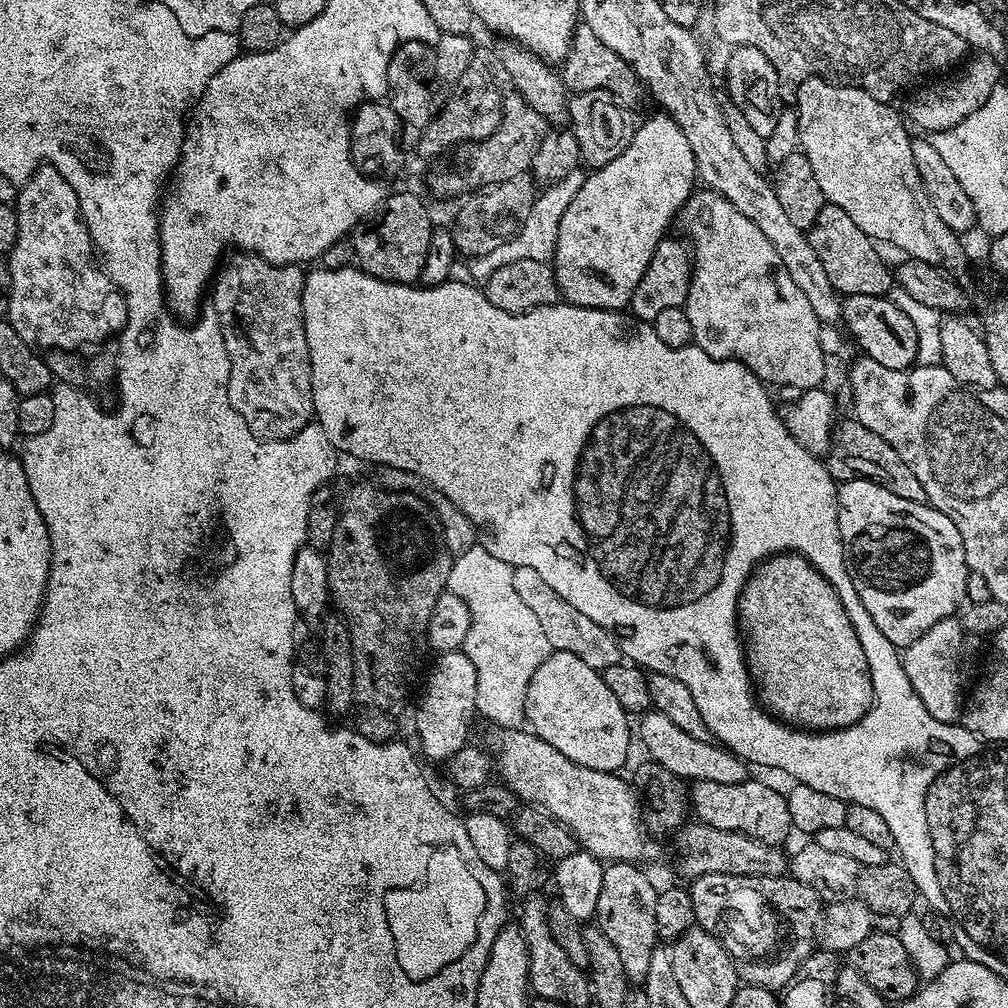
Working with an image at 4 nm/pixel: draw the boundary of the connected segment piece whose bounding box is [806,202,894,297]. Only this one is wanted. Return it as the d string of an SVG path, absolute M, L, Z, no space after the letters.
M825 202L814 226L807 229L806 235L810 246L814 246L814 254L818 254L818 262L822 262L822 270L826 270L826 278L830 278L830 282L836 287L841 297L854 294L883 296L889 291L888 287L889 289L893 287L894 276L890 268L884 265L883 258L880 257L879 250L881 249L862 230L858 230L858 225L852 221L850 214L846 214L846 210Z

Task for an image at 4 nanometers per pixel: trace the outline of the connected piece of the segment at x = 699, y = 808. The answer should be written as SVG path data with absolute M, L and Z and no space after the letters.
M749 778L737 784L697 780L690 788L690 808L699 823L709 824L718 830L745 832L747 836L753 836L767 844L783 845L785 843L783 840L788 835L793 835L794 832L787 795L783 791L775 792L770 785L763 784L762 781L755 780L755 778Z

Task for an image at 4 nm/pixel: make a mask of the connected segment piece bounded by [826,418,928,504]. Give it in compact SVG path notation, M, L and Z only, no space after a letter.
M848 418L848 421L841 423L833 431L832 444L828 447L826 463L828 473L838 482L845 480L872 480L876 484L881 484L886 490L898 494L898 498L910 498L910 502L919 504L928 503L926 490L922 490L922 482L918 482L918 477L910 471L910 466L902 462L898 450L890 446L874 430L866 430L855 418Z

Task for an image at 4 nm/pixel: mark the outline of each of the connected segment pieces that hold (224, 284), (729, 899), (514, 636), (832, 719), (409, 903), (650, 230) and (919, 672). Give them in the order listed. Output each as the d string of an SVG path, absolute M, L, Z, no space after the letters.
M237 251L223 261L210 288L210 308L218 314L222 338L226 338L226 354L230 358L230 406L238 410L246 426L250 426L253 434L261 440L288 440L314 420L310 346L306 346L306 326L302 314L305 275L305 269L301 265L271 264L261 256Z
M706 874L705 876L695 877L691 881L690 891L693 898L694 914L696 915L696 924L704 928L711 936L719 936L722 946L730 955L736 964L736 975L740 977L744 984L753 984L763 988L773 990L782 990L792 981L794 974L802 966L802 962L810 953L814 951L814 945L818 940L818 929L822 919L822 901L817 896L816 891L802 882L793 880L791 875L782 876L735 876L734 874Z
M482 546L466 550L452 561L447 591L458 594L466 602L470 614L470 631L462 651L477 668L477 700L475 711L480 712L497 729L514 728L525 723L526 690L534 670L553 651L538 617L522 602L514 590L512 565L494 558Z
M782 552L756 565L740 591L736 614L754 691L776 719L808 730L835 730L854 726L872 709L874 686L862 642L858 642L858 630L854 630L854 622L850 622L834 586L805 556Z
M441 846L427 853L424 881L417 888L392 888L384 893L384 906L394 934L394 950L398 966L412 980L428 980L437 976L447 964L454 963L476 941L476 924L484 916L484 885L478 882L469 861L451 846Z
M667 112L657 113L633 131L626 150L618 154L614 162L606 162L606 166L585 175L582 190L574 194L574 202L570 202L566 214L562 214L556 252L550 263L556 270L560 295L569 304L611 312L627 309L632 302L634 286L642 282L642 274L646 274L646 266L650 266L658 242L665 239L667 232L664 231L671 224L673 227L680 209L694 191L698 177L690 142L686 142L686 134L682 134Z
M949 618L930 626L918 642L914 642L902 652L902 667L914 694L922 698L922 706L938 718L938 722L953 723L961 715L962 705L966 699L964 688L964 667L968 664L968 643L970 637L961 626L959 619Z

